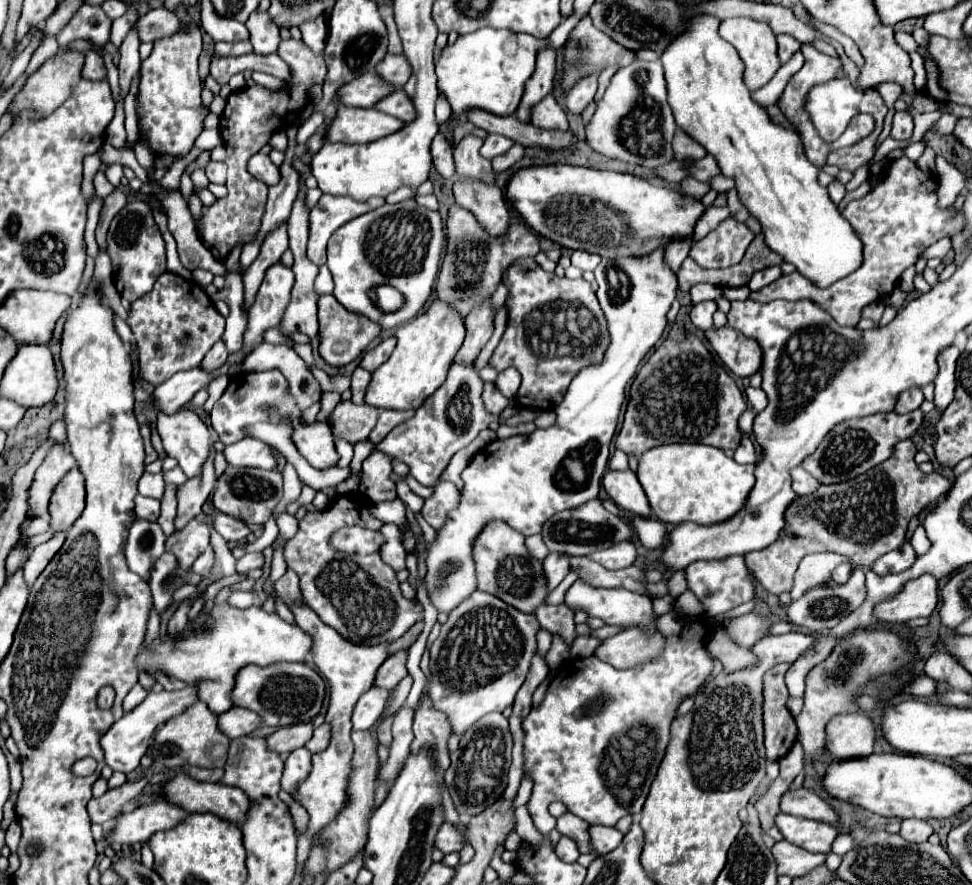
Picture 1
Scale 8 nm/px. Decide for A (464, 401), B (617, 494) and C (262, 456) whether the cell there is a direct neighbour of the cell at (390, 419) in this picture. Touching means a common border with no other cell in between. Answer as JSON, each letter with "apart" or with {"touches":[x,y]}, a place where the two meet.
{"A":{"touches":[395,426]},"B":"apart","C":"apart"}

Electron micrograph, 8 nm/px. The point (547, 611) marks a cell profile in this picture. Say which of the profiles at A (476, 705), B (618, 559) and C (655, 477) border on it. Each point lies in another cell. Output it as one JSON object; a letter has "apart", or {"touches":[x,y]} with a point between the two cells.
{"A":{"touches":[537,619]},"B":"apart","C":"apart"}

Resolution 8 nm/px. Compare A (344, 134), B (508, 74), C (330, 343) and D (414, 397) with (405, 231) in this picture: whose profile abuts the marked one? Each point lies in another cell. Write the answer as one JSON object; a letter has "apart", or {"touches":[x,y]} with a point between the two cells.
{"A":"apart","B":"apart","C":{"touches":[356,312]},"D":{"touches":[409,320]}}

